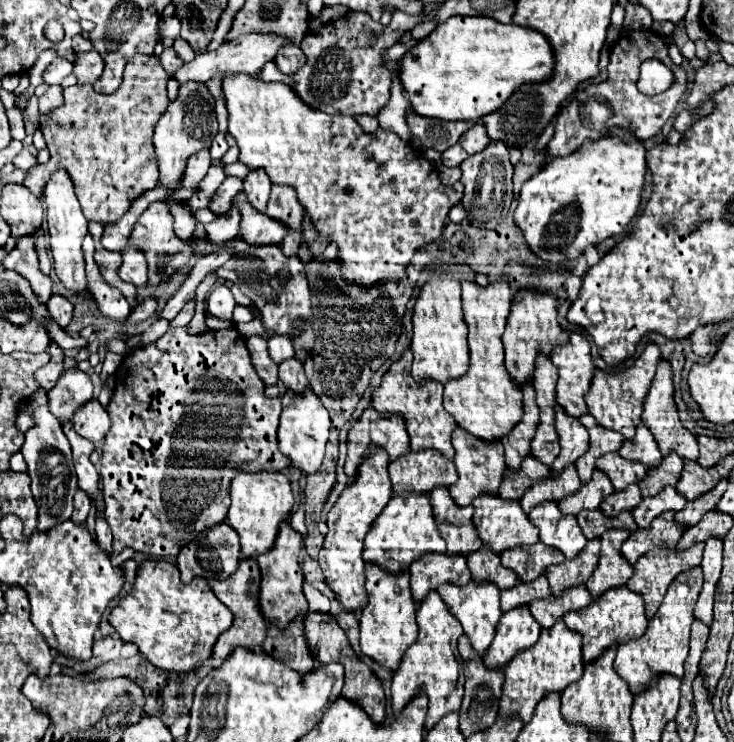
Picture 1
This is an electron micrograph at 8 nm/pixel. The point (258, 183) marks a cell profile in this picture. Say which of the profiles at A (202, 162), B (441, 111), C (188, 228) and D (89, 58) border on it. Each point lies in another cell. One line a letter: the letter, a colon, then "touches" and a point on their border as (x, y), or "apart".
A: apart
B: apart
C: apart
D: apart

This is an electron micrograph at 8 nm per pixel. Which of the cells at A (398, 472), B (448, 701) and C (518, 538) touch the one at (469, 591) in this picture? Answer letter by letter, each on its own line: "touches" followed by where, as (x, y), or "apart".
A: apart
B: touches (450, 610)
C: apart

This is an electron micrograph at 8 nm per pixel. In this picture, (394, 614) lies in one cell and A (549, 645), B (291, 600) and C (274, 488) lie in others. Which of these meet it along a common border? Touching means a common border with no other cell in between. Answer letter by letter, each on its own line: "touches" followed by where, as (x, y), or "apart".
A: apart
B: apart
C: apart

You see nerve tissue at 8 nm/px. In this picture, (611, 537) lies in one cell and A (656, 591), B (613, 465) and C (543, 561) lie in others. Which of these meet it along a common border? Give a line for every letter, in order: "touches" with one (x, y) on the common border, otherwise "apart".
A: touches (630, 576)
B: apart
C: apart

